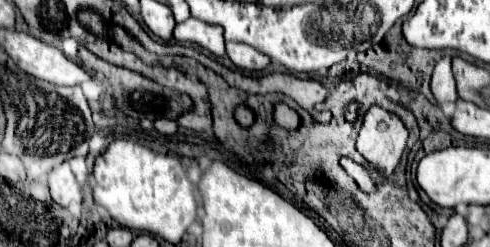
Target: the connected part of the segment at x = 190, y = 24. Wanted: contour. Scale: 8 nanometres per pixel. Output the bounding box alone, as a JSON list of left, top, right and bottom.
[173,18,225,56]

